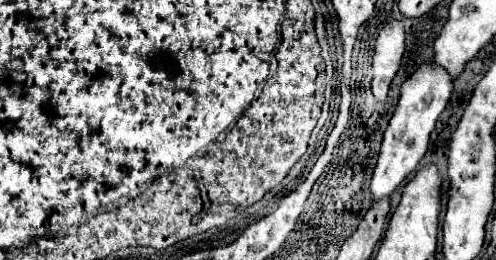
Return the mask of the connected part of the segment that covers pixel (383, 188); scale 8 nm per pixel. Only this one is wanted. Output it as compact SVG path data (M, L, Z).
M422 63L408 79L400 85L400 99L394 109L394 115L384 131L378 163L370 181L370 193L372 199L390 197L412 173L418 165L418 161L424 157L430 141L430 133L434 131L434 125L444 111L454 87L454 77L440 67L438 63Z

